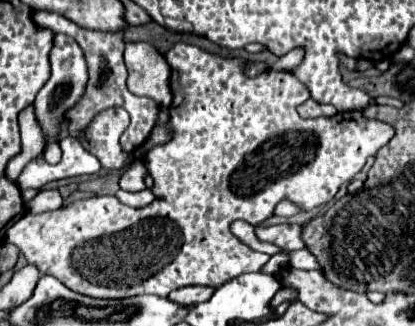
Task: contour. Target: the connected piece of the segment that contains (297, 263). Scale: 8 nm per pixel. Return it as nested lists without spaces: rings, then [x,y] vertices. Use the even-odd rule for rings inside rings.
[[[307,249],[295,253],[295,257],[291,257],[291,265],[293,265],[295,269],[305,269],[305,271],[321,269],[319,263],[317,263],[317,259],[315,259],[315,255],[313,255],[311,251],[307,251]]]

